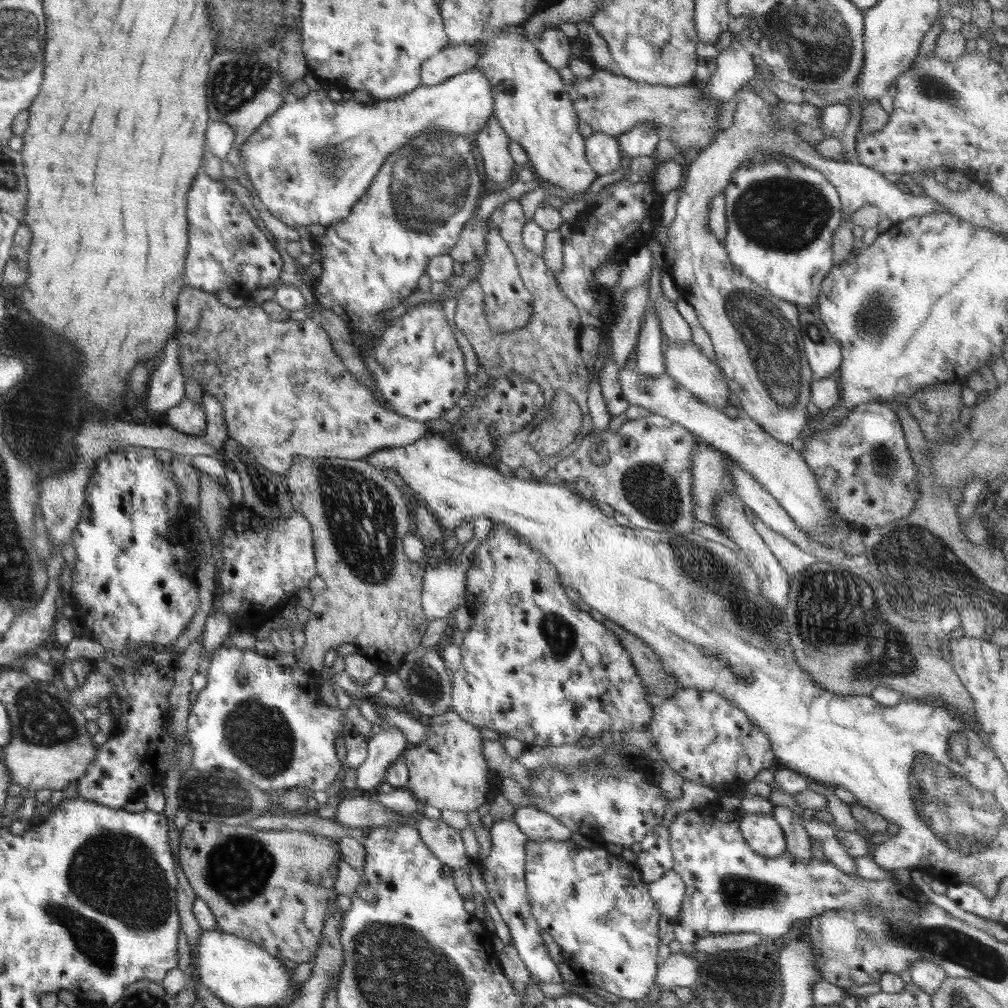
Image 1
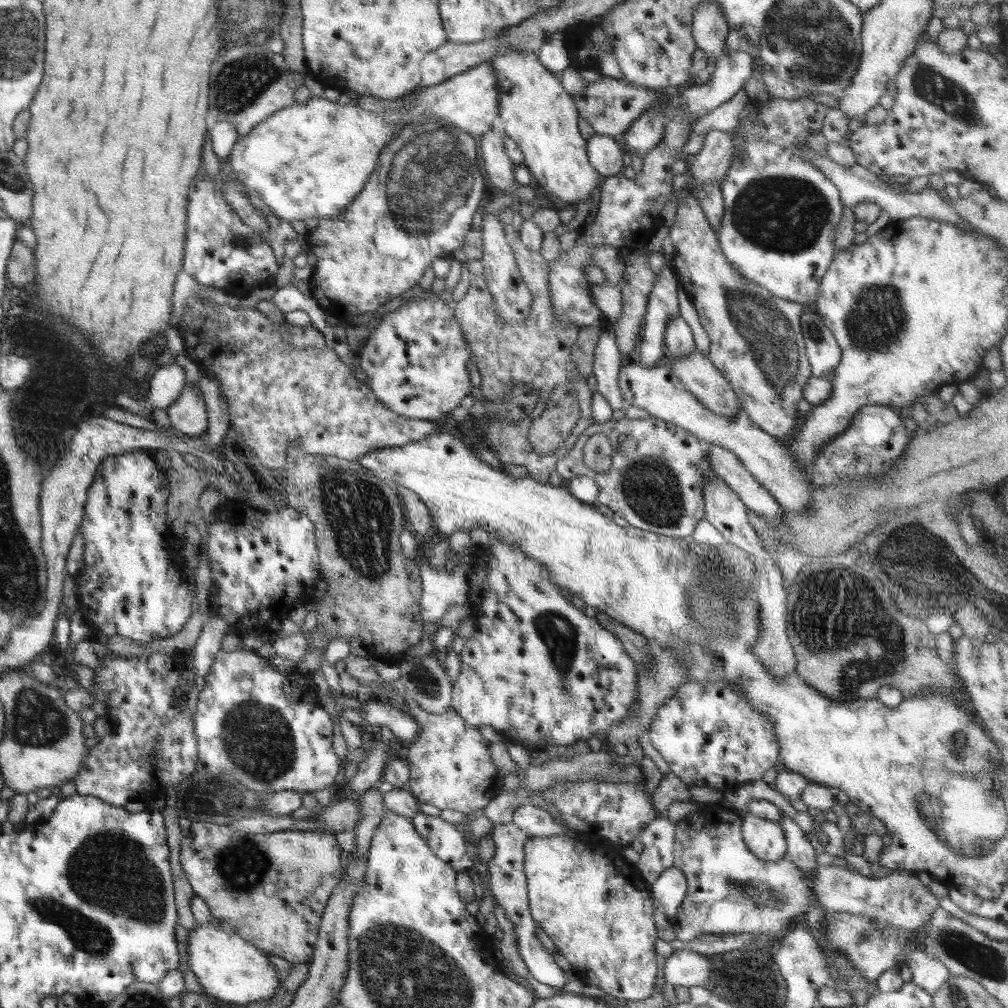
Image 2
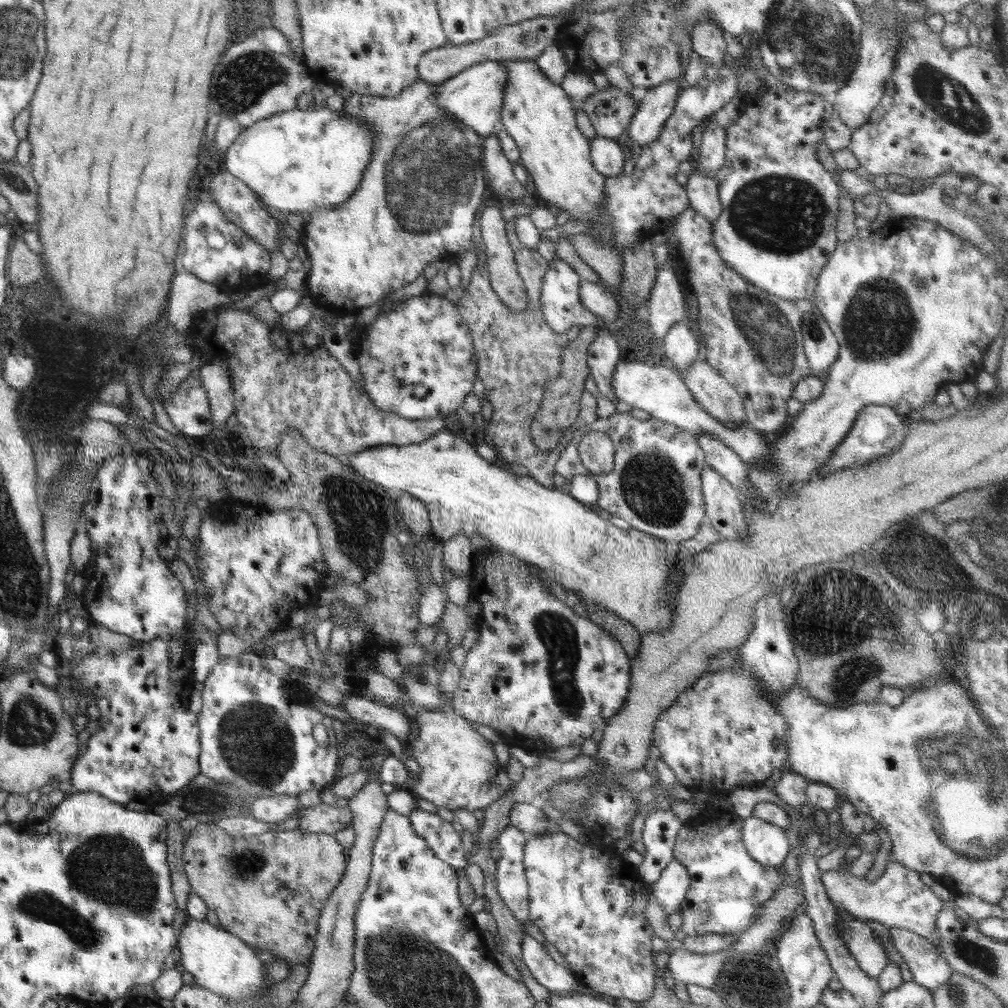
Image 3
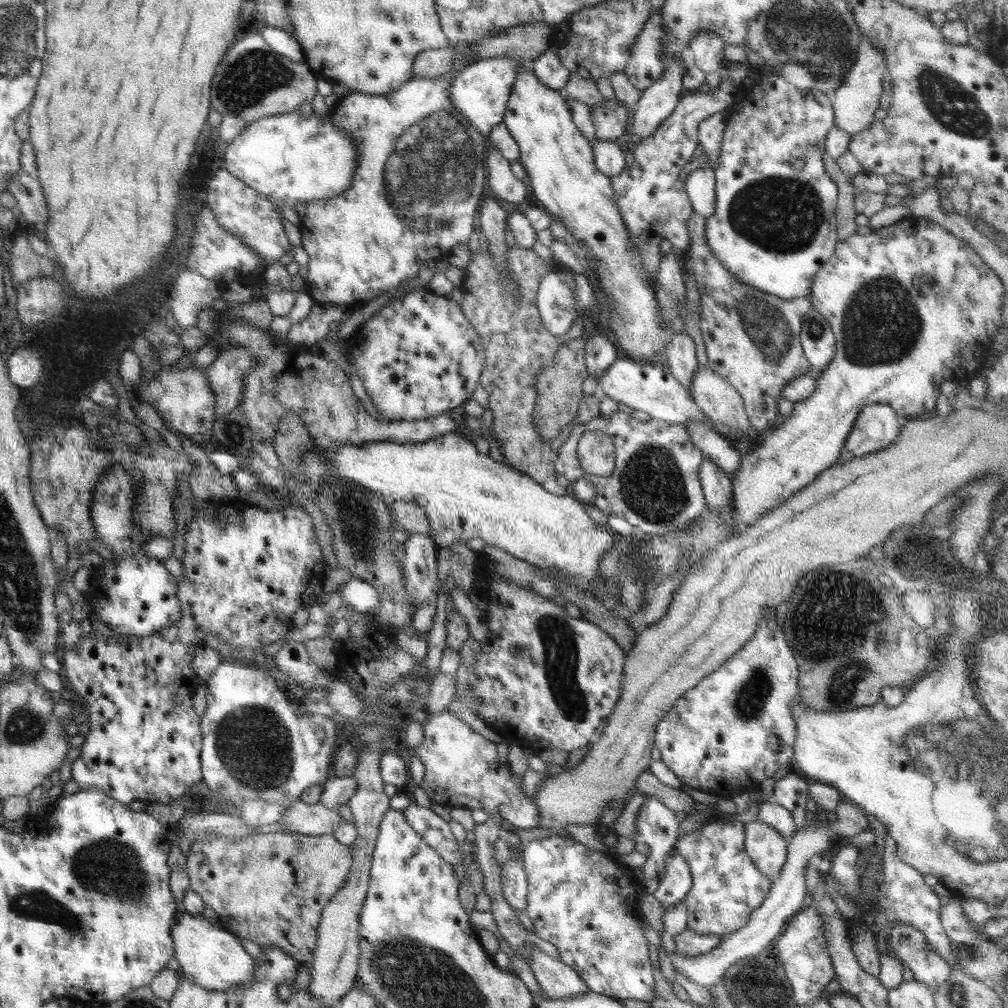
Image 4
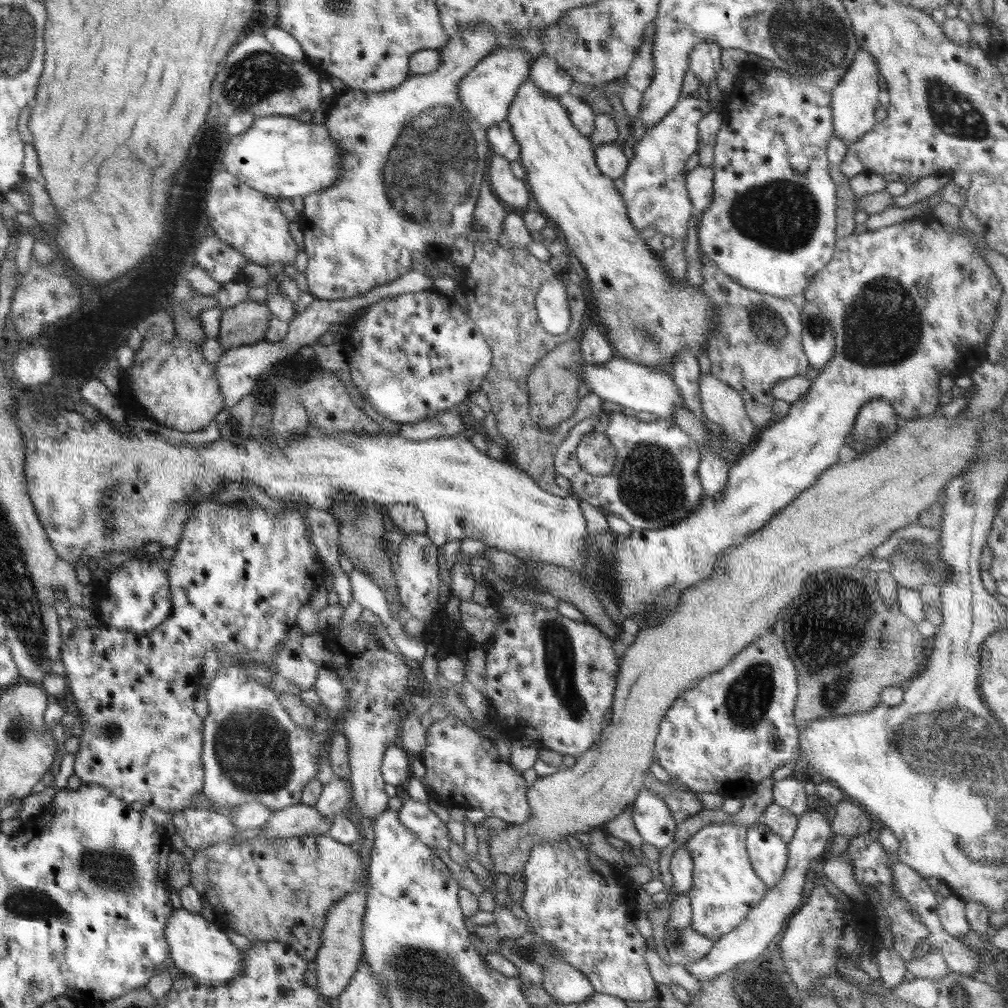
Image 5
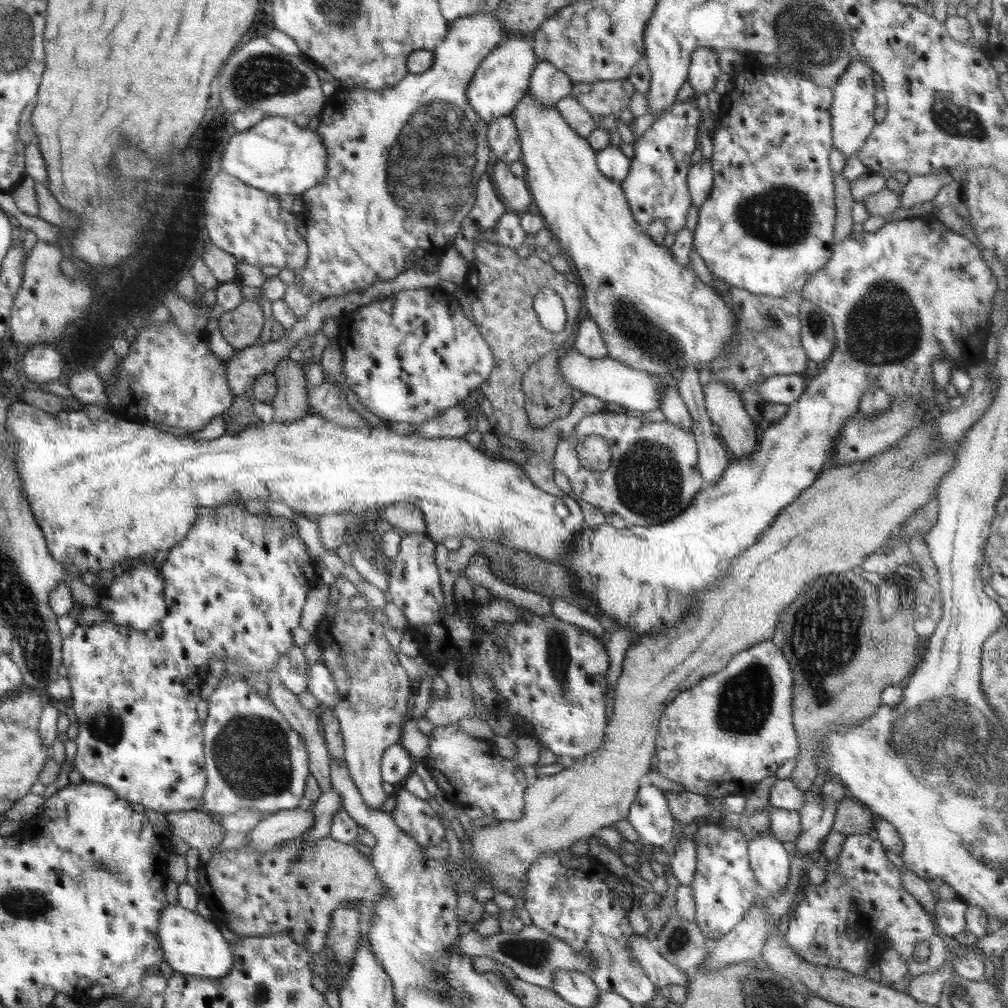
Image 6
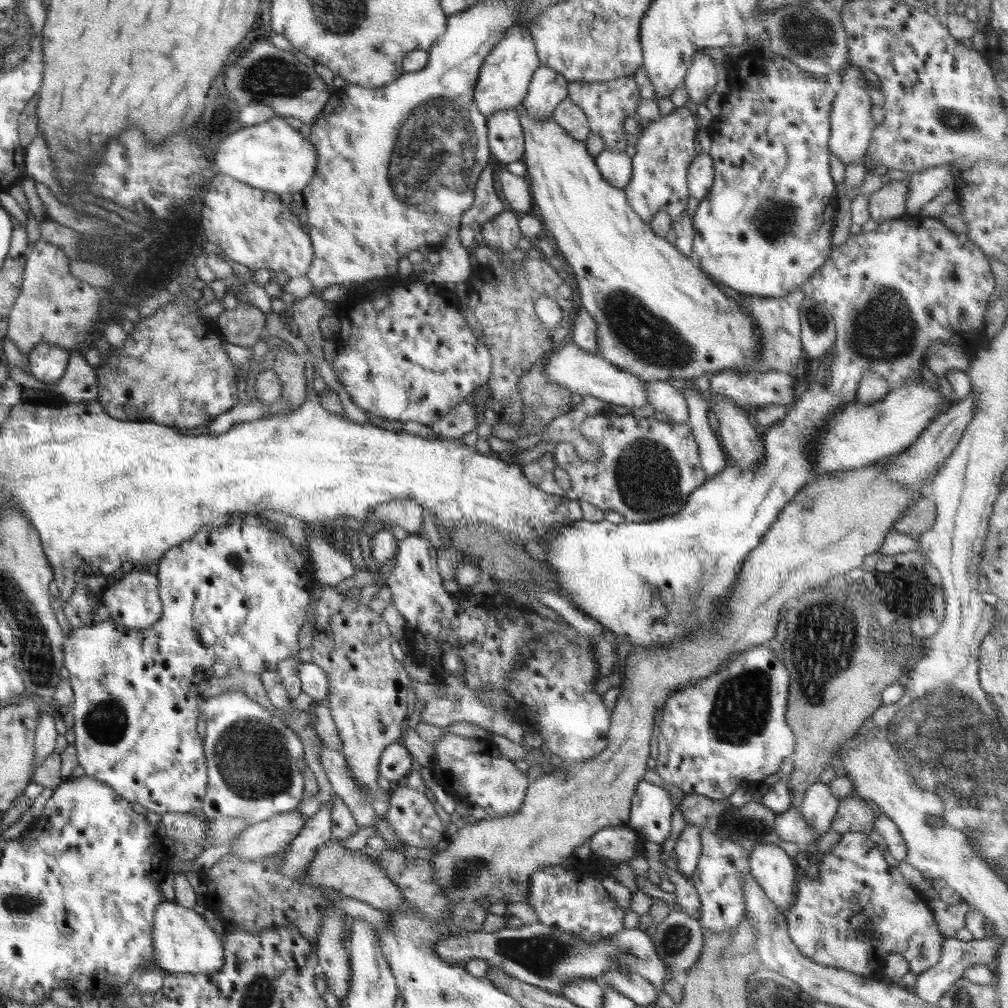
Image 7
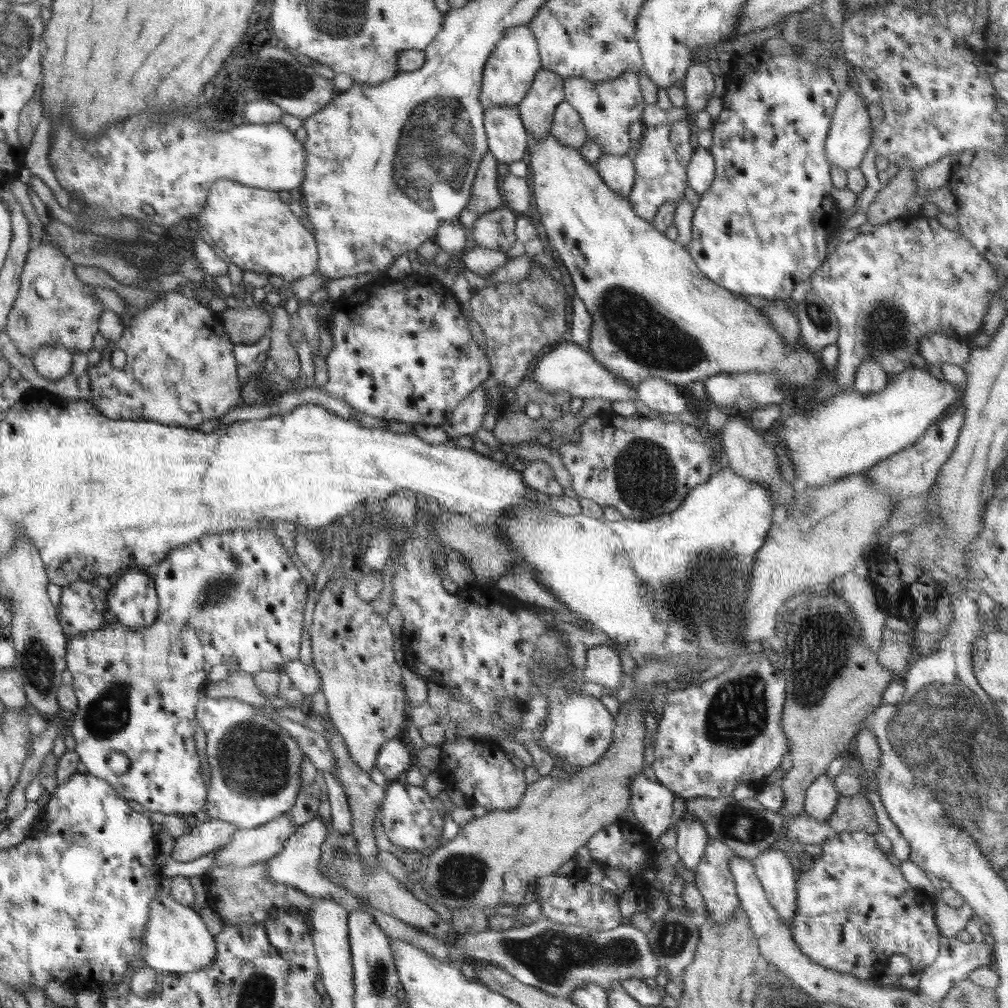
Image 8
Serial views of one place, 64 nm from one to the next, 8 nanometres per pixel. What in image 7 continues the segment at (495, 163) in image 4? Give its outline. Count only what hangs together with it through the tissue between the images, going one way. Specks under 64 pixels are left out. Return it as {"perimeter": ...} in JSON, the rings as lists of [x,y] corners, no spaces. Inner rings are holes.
{"perimeter":[[[508,169],[500,170],[500,190],[512,211],[526,214],[532,204],[532,196],[526,177],[512,174]]]}

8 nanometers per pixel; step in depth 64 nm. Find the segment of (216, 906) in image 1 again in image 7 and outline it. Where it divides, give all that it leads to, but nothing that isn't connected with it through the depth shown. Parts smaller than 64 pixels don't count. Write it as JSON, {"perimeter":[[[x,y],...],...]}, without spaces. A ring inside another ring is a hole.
{"perimeter":[[[332,841],[321,845],[312,857],[312,863],[308,865],[308,883],[284,877],[280,873],[284,854],[274,854],[258,859],[244,859],[244,857],[228,854],[217,860],[208,870],[200,872],[199,878],[214,888],[222,888],[222,894],[216,896],[224,900],[224,904],[234,908],[234,892],[246,892],[236,894],[236,910],[234,918],[238,926],[248,930],[272,930],[274,926],[296,926],[300,936],[304,936],[315,948],[320,936],[320,926],[325,920],[325,913],[334,908],[322,886],[330,886],[338,890],[340,896],[355,898],[367,902],[369,906],[382,912],[395,914],[395,912],[409,912],[411,910],[406,900],[402,898],[400,890],[388,876],[384,876],[384,870],[380,868],[380,860],[376,860],[361,850],[350,850]]]}

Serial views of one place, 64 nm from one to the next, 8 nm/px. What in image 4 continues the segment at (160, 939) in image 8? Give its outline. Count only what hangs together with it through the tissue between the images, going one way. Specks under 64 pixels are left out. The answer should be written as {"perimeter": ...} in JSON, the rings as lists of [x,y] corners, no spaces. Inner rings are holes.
{"perimeter":[[[178,912],[176,922],[172,925],[172,943],[174,943],[174,966],[182,976],[189,977],[209,991],[236,990],[254,978],[256,963],[244,949],[240,939],[230,931],[212,926],[202,916],[192,917],[186,912]]]}

